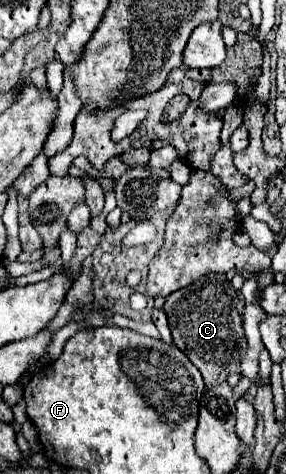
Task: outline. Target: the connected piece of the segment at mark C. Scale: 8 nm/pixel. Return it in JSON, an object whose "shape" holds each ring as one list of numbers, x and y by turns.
{"shape":[[210,277,210,281,198,281,198,285,168,295,164,311,174,345,200,369,206,387,224,383,230,373,240,375,240,361,246,355,248,343,242,329,242,315,238,315,232,305,230,281,226,277]]}

